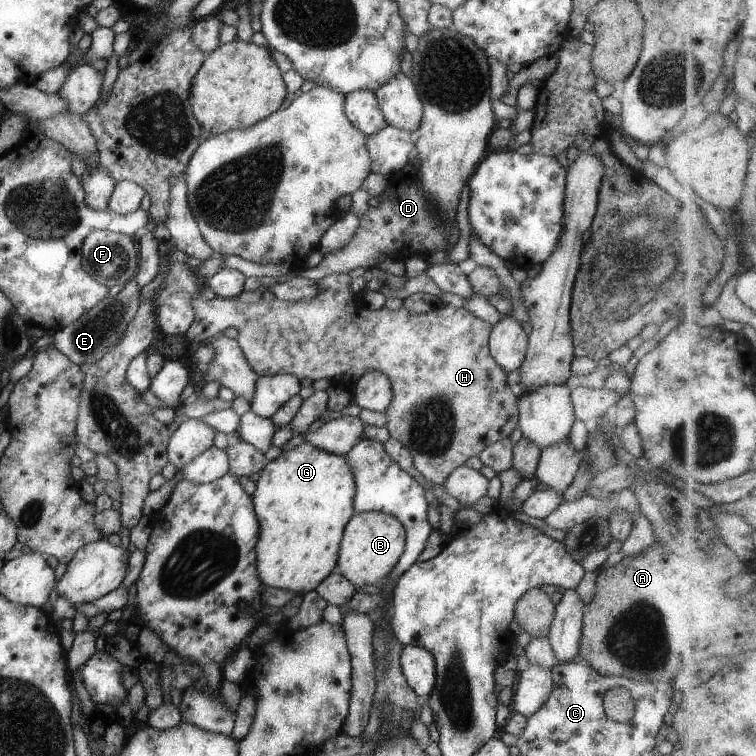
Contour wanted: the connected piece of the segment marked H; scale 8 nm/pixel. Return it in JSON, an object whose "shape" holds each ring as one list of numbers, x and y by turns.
{"shape":[[334,273,319,278,316,282,316,294,309,299,302,299,299,301,281,301,278,299,269,300,269,302,260,299,255,303,246,304,240,302,236,297,231,299,223,299,220,297,213,298,213,300,205,300,202,295,198,295,192,301,192,308,194,309,194,320,189,326,183,336,186,338,188,345,199,346,215,334,221,333,226,327,232,327,236,329,236,342,243,357,249,367,257,377,264,375,283,375,287,374,295,376,299,381,304,378,309,380,327,380,330,384,347,384,347,382,357,381,365,372,376,371,383,374,390,385,393,401,392,406,385,410,385,425,389,431,391,439,398,440,409,451,411,458,413,459,413,467,423,475,426,481,432,485,441,485,447,476,453,472,453,470,470,457,476,456,483,448,486,448,489,444,498,442,505,439,518,425,518,409,515,396,509,391,506,384,506,375,494,364,488,352,488,339,492,330,492,327,476,318,471,312,468,312,464,308,451,308,449,306,438,304,429,308,428,312,414,314,407,308,400,306,395,312,387,310,385,306,382,306,378,310,369,310,366,306,357,304,357,298,355,294,351,292,349,285,351,278,347,273]]}

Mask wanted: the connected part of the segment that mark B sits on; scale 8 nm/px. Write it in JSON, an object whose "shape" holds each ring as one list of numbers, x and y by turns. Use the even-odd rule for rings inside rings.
{"shape":[[381,512,355,513,343,528,333,573,353,586,354,593,367,585,383,584,404,550,403,526,393,517]]}

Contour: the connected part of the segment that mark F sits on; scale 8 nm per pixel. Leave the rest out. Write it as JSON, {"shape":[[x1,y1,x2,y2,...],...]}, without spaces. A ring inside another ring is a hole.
{"shape":[[100,229,90,231,79,248,80,268,98,284,109,289,112,286,123,287,132,280,138,270,138,248,134,237]]}

